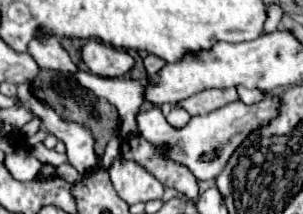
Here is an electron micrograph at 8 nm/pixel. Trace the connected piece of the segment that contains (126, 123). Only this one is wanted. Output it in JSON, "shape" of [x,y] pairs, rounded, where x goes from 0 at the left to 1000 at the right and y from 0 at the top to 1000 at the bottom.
{"shape":[[[257,327],[244,346],[264,402],[297,421],[304,439],[350,458],[396,523],[396,636],[416,654],[455,626],[449,533],[462,486],[475,477],[475,383],[429,364],[337,364],[297,336]]]}

